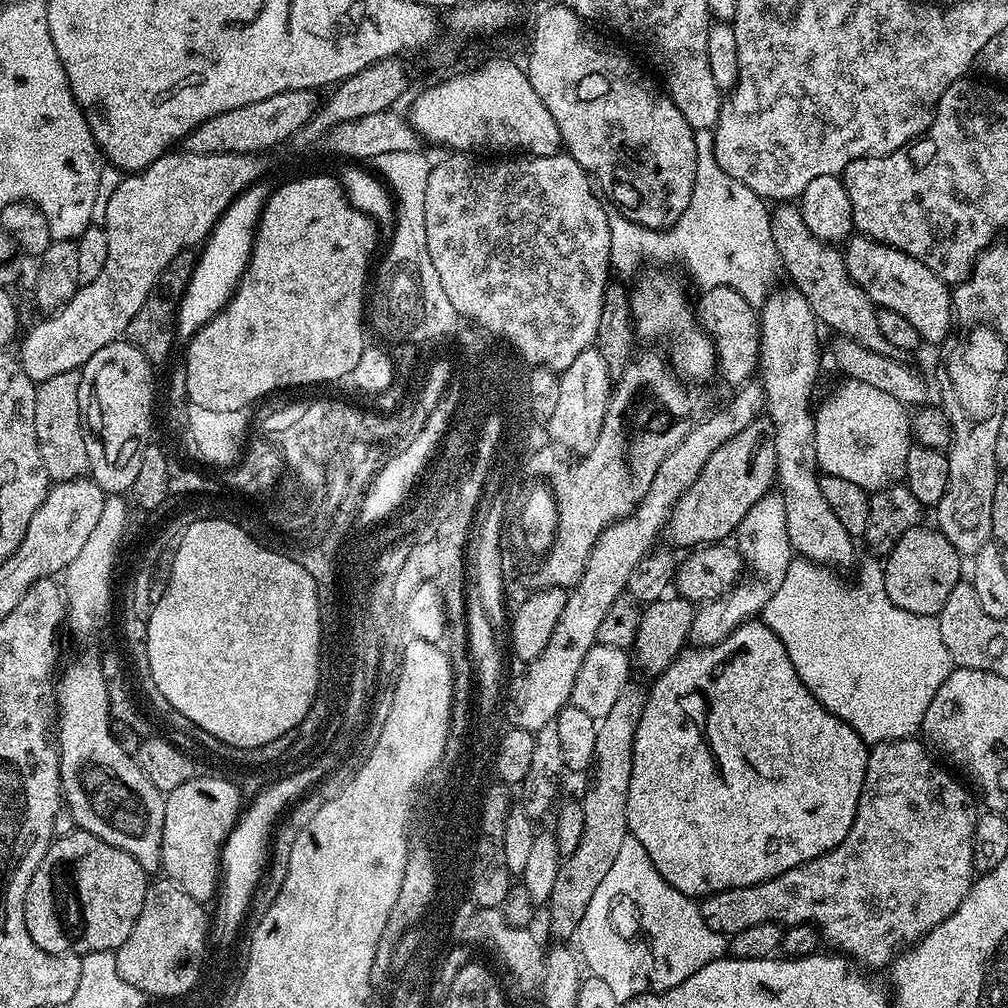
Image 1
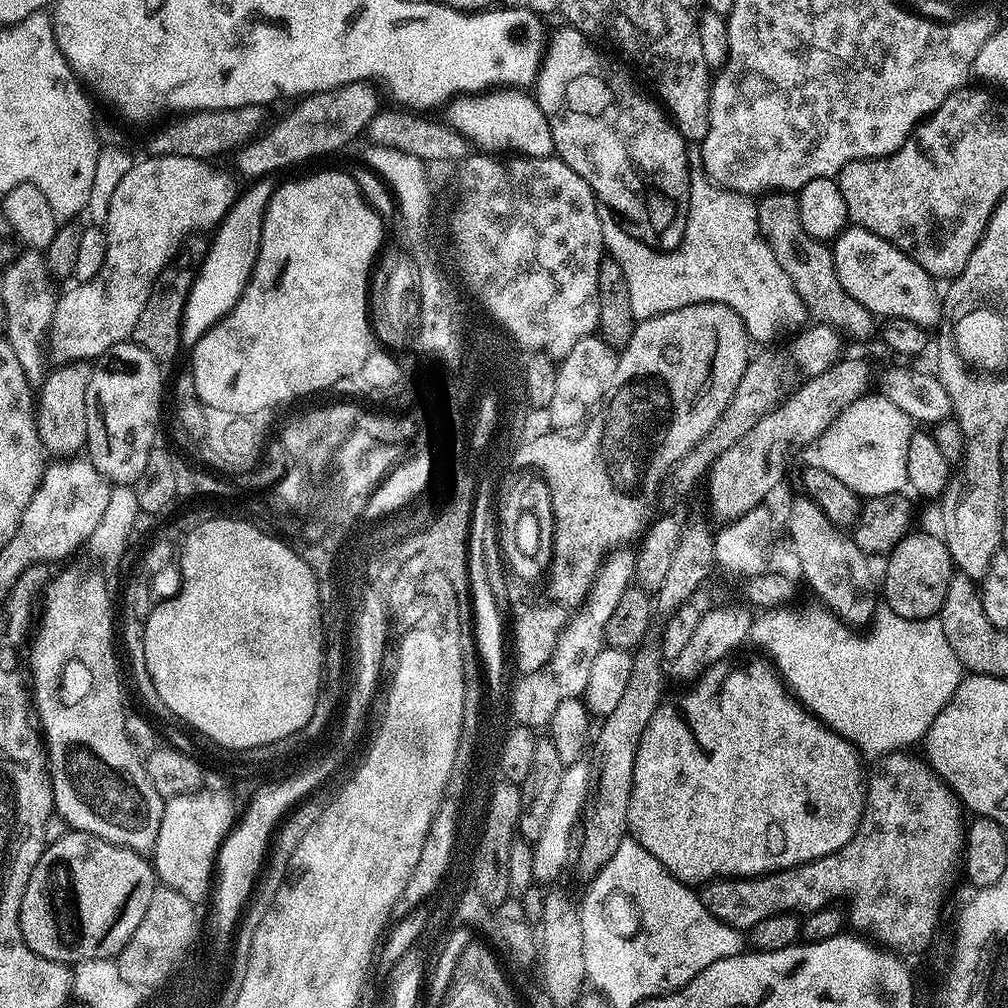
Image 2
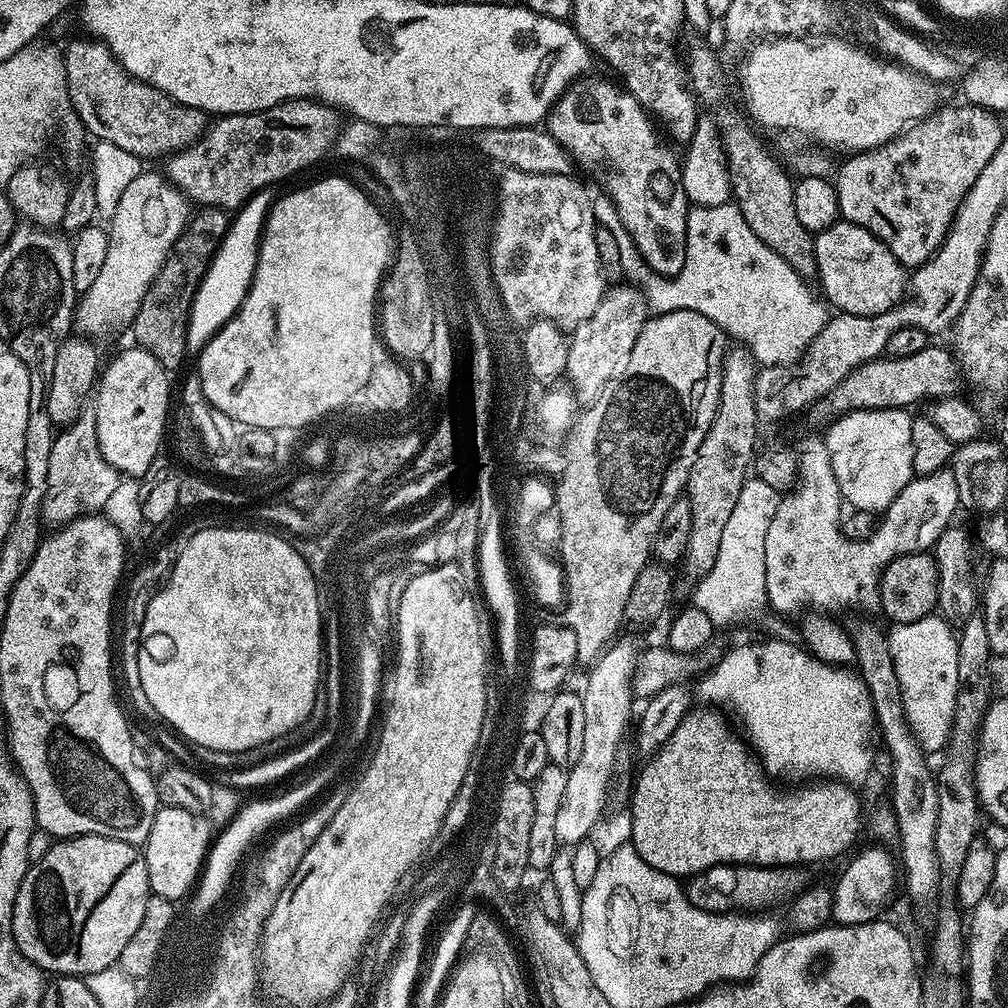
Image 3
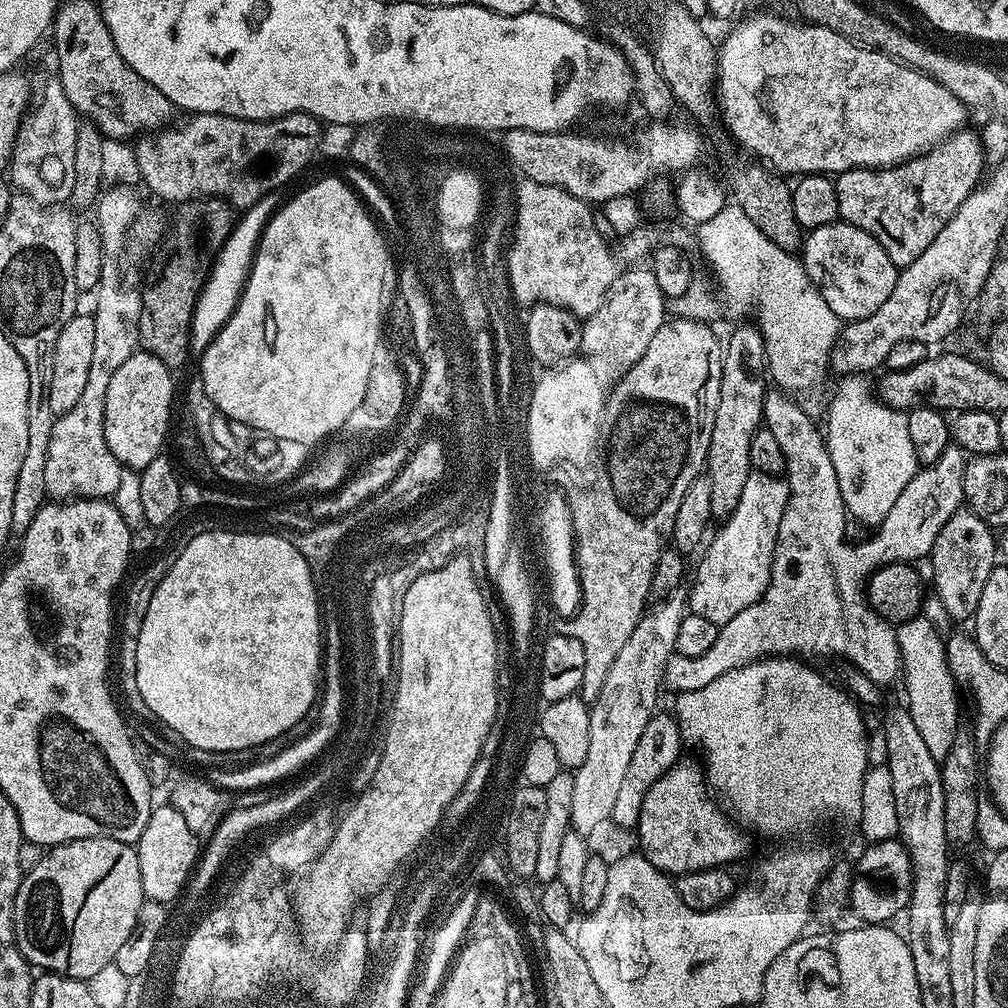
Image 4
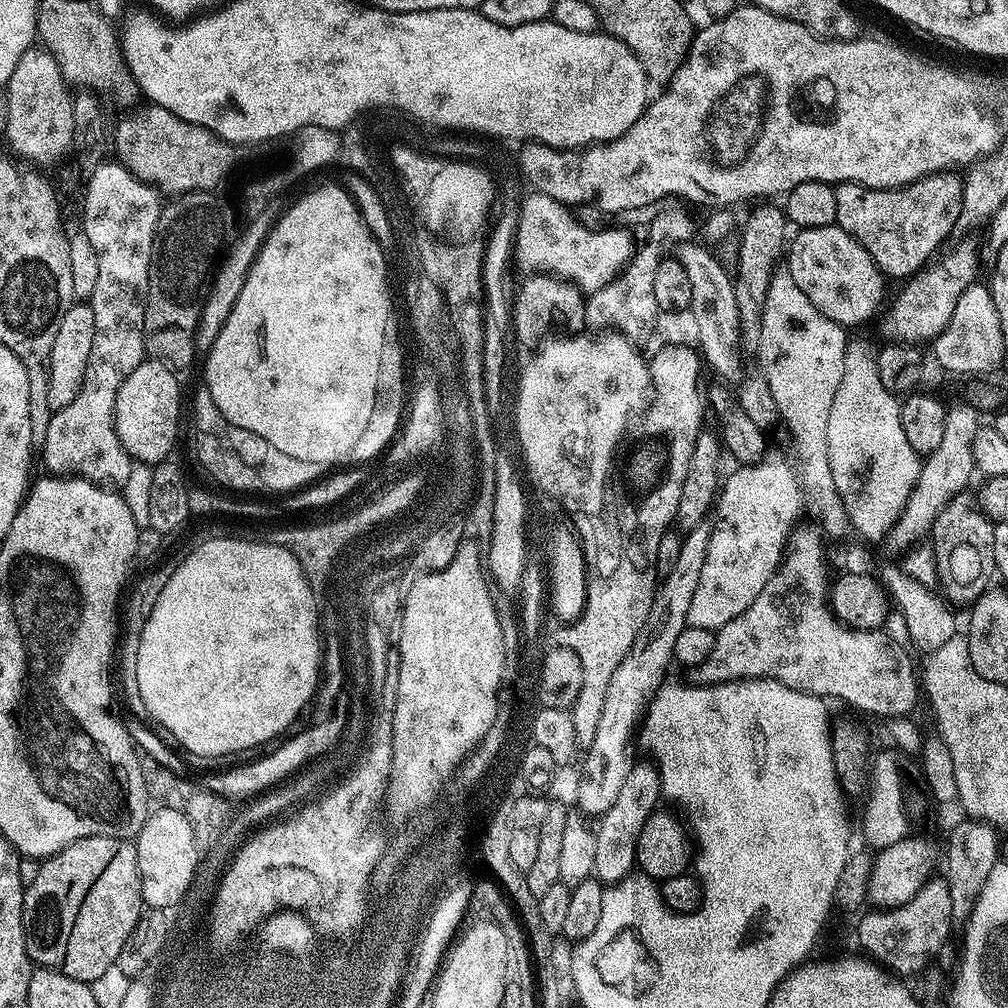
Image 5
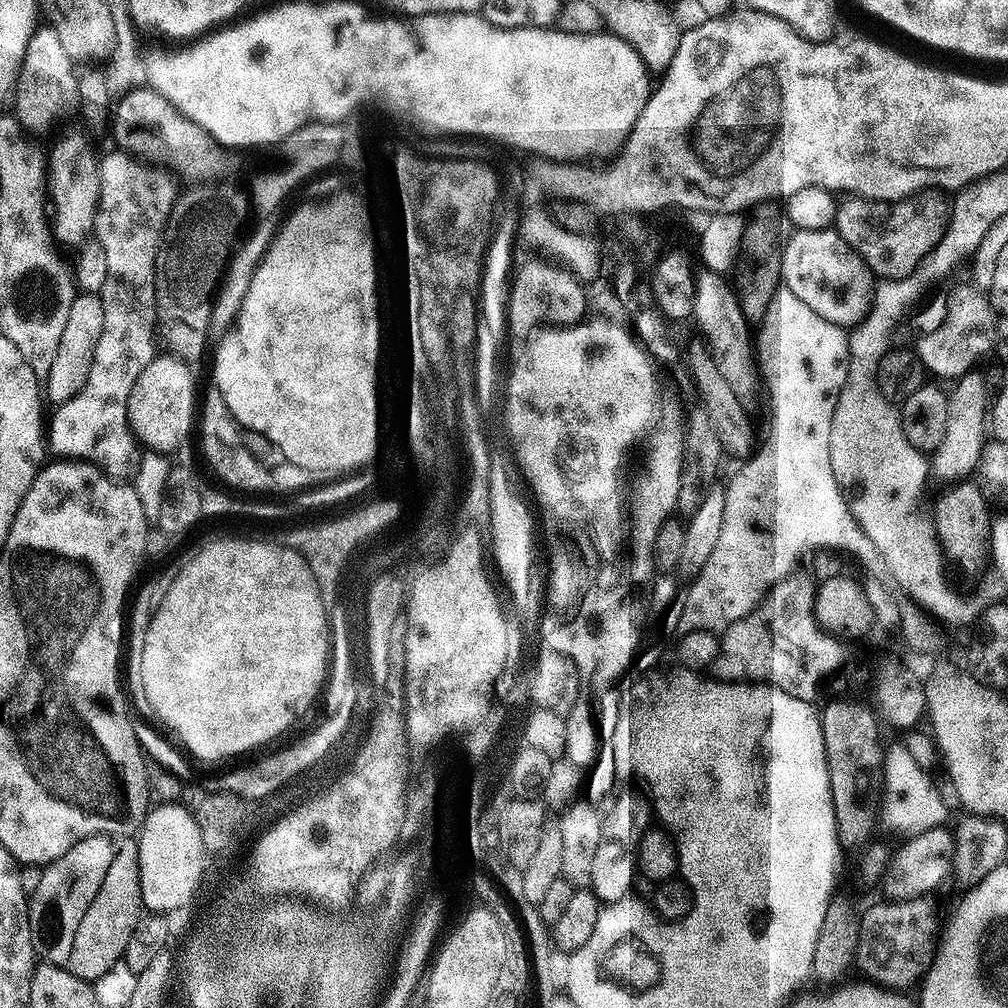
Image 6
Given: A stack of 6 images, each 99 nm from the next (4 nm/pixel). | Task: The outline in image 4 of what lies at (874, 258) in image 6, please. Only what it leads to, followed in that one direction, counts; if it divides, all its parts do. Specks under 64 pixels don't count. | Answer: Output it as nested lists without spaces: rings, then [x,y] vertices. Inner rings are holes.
[[[968,131],[955,132],[923,156],[915,156],[895,168],[852,168],[839,173],[834,180],[839,219],[866,230],[886,250],[890,262],[898,266],[914,262],[981,183],[986,149],[981,133]]]

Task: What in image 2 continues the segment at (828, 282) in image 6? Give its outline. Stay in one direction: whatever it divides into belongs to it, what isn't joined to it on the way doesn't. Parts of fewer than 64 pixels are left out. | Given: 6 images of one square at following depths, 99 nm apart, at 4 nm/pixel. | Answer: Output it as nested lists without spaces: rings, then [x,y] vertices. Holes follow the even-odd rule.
[[[849,226],[831,241],[834,270],[842,290],[854,298],[873,317],[910,318],[923,328],[931,329],[942,319],[942,296],[936,293],[937,281],[918,262],[914,262],[902,250],[898,250],[886,238],[878,238],[870,230]]]

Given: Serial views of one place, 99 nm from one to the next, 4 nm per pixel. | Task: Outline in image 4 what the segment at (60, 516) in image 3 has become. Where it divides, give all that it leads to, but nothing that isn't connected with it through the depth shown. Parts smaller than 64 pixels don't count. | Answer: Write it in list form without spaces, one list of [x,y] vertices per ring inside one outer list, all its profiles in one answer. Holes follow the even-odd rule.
[[[108,186],[101,191],[99,199],[94,205],[94,223],[98,234],[102,234],[102,248],[107,254],[104,257],[102,266],[102,278],[100,286],[94,293],[96,299],[96,309],[94,309],[94,354],[90,361],[90,379],[82,389],[82,394],[74,406],[66,414],[56,417],[54,430],[50,434],[50,450],[46,454],[46,490],[48,496],[56,502],[67,502],[70,500],[103,500],[115,497],[118,490],[118,482],[122,465],[118,458],[110,450],[106,442],[106,426],[104,425],[104,415],[106,414],[106,392],[110,390],[110,378],[114,378],[114,372],[118,366],[126,362],[138,351],[140,343],[140,315],[142,314],[141,289],[134,281],[128,280],[124,273],[124,264],[120,261],[120,255],[124,252],[124,247],[128,244],[128,231],[132,228],[132,223],[140,216],[140,200],[136,197],[137,189],[132,186]]]

